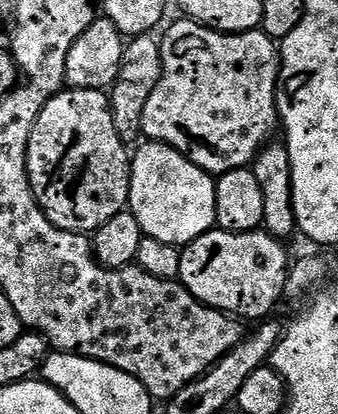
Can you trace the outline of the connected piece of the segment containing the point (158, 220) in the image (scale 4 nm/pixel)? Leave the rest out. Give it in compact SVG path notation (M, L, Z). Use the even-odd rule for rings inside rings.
M145 142L137 150L131 156L127 208L139 222L141 235L184 246L214 231L217 223L216 179L195 166L184 152L176 152L170 144Z

